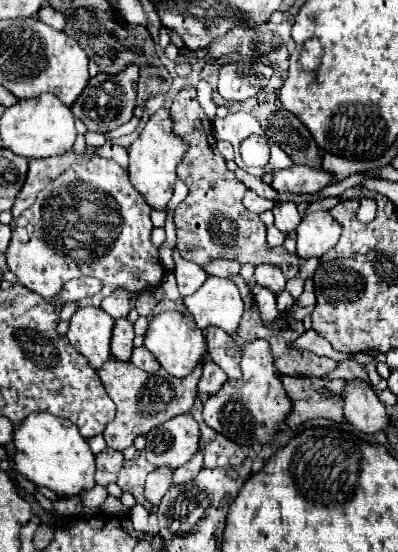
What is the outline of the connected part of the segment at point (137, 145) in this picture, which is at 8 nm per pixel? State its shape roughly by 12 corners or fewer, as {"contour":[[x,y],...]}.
{"contour":[[160,108],[128,148],[130,182],[164,210],[188,144]]}

